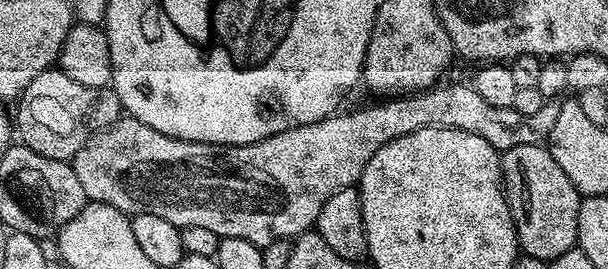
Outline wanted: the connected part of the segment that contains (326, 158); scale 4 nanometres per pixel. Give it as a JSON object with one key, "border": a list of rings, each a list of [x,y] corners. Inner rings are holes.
{"border":[[[455,82],[452,86],[443,86],[444,84],[436,84],[428,89],[418,92],[409,92],[404,96],[394,97],[392,100],[385,100],[381,106],[375,106],[372,110],[357,110],[353,114],[343,114],[344,112],[336,113],[330,118],[323,118],[319,122],[313,124],[305,124],[297,128],[289,128],[280,134],[269,136],[260,142],[253,144],[245,144],[244,146],[218,146],[217,144],[209,144],[208,142],[190,142],[189,140],[181,140],[173,136],[165,136],[161,132],[157,132],[157,128],[149,128],[149,124],[141,124],[141,120],[130,116],[120,117],[118,122],[112,126],[106,126],[100,130],[98,134],[92,134],[90,140],[81,147],[75,154],[73,165],[77,172],[77,180],[81,180],[81,188],[85,188],[85,196],[92,202],[100,202],[101,204],[109,204],[113,208],[126,212],[128,215],[134,216],[137,214],[152,214],[153,216],[161,216],[165,220],[169,220],[169,224],[175,227],[182,228],[192,226],[193,228],[209,228],[209,232],[213,232],[218,238],[236,238],[237,240],[247,240],[249,244],[260,248],[269,246],[274,242],[282,242],[284,240],[294,240],[301,234],[308,233],[314,227],[317,216],[321,212],[321,208],[325,204],[325,200],[329,200],[329,196],[333,196],[333,192],[341,192],[341,188],[349,188],[358,183],[359,177],[365,172],[365,164],[369,164],[369,160],[373,160],[373,156],[385,144],[389,144],[393,140],[397,140],[401,136],[409,136],[409,132],[421,132],[421,128],[453,128],[454,130],[464,130],[465,132],[473,132],[477,136],[481,136],[489,145],[497,151],[508,150],[509,148],[517,148],[517,144],[539,144],[542,143],[553,128],[553,120],[557,120],[558,105],[546,104],[539,112],[531,116],[525,116],[514,110],[512,106],[509,108],[493,108],[491,104],[486,103],[485,99],[477,96],[477,92],[469,84],[463,86],[459,82]]]}

